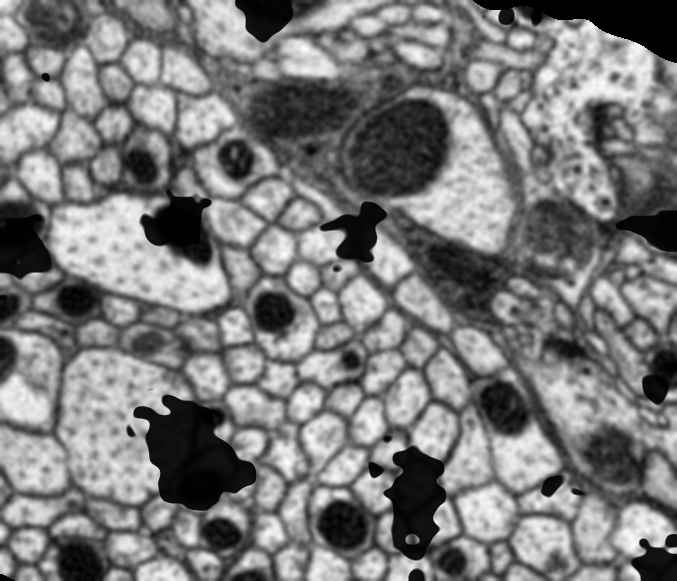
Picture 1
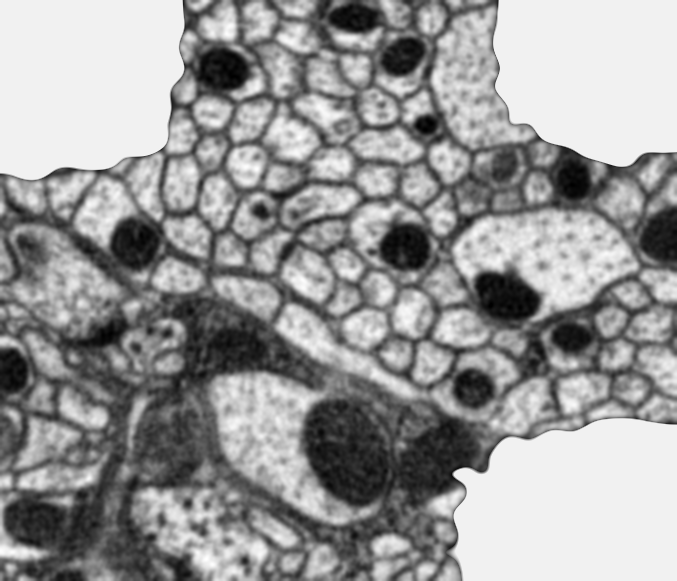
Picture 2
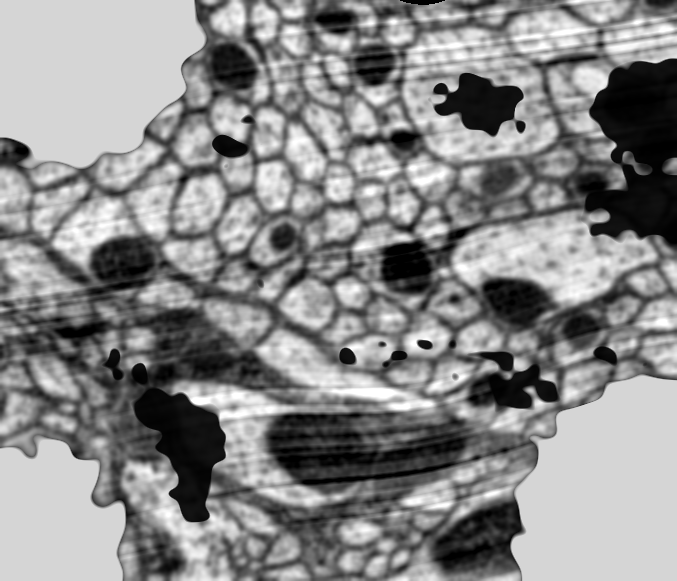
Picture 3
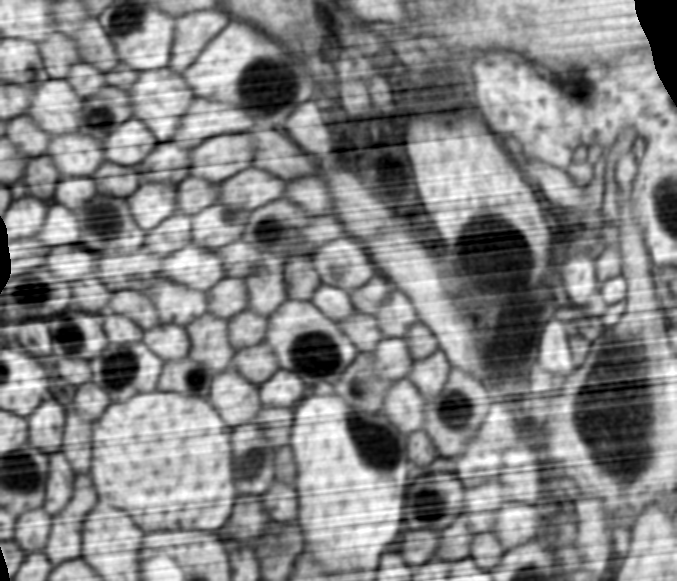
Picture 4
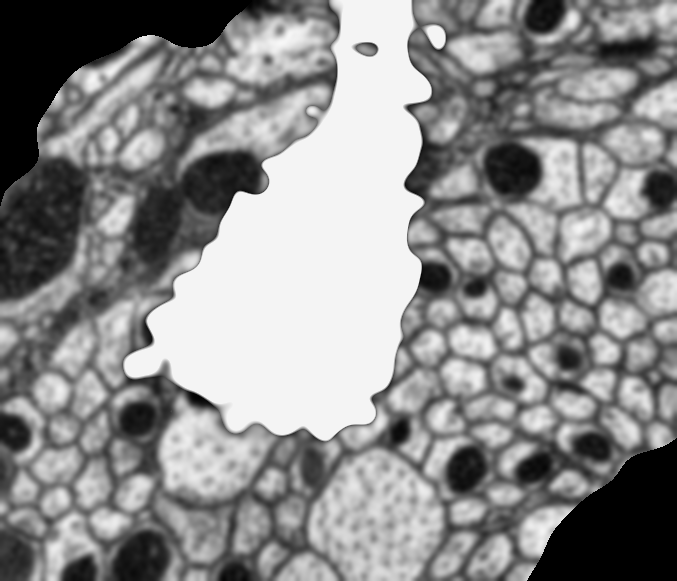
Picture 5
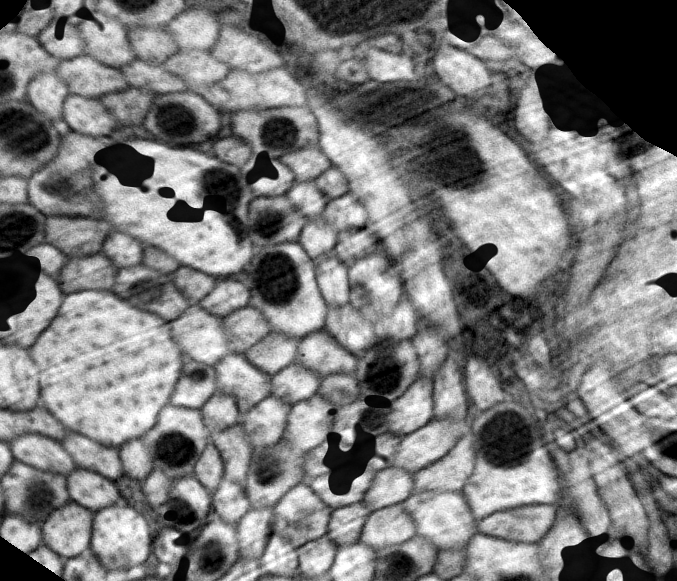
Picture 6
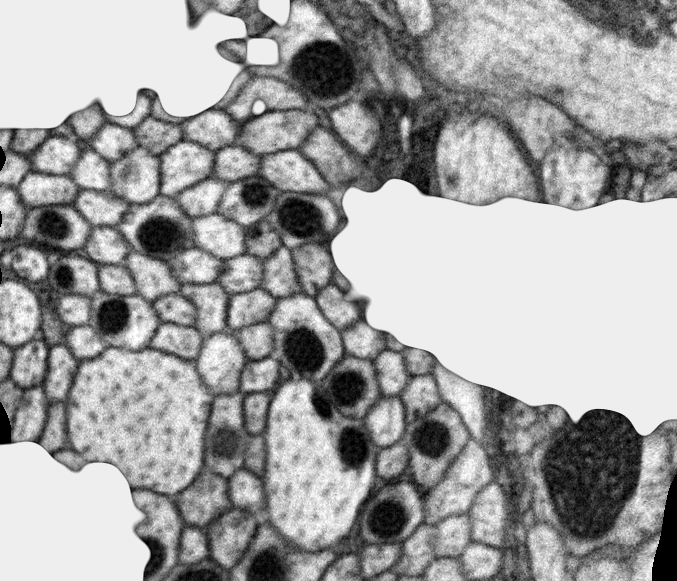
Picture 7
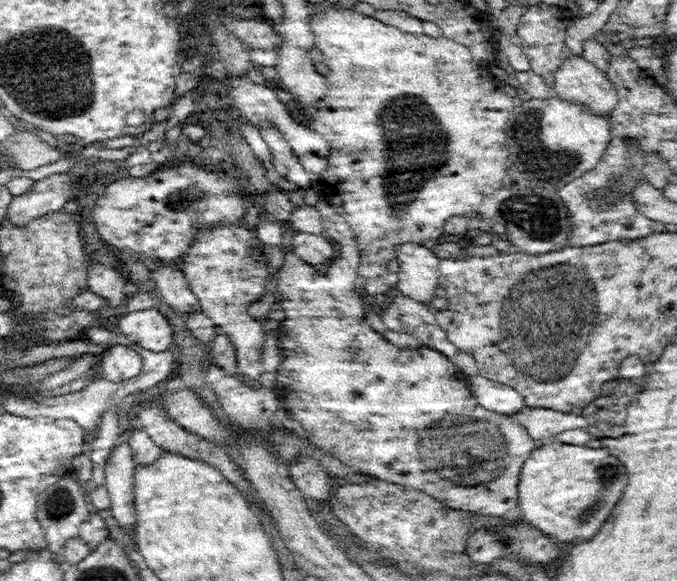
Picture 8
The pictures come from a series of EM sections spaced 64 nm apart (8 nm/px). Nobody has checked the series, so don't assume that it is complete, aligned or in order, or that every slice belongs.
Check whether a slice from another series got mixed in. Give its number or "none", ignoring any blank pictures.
8

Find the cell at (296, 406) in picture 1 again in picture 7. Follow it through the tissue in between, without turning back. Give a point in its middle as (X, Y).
(244, 274)

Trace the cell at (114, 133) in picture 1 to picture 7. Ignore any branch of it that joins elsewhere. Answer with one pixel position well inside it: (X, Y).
(418, 551)

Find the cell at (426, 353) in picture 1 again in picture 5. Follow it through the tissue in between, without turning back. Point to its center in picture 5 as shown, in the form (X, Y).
(418, 231)

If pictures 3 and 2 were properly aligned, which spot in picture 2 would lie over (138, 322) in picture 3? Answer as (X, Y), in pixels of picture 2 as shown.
(158, 314)

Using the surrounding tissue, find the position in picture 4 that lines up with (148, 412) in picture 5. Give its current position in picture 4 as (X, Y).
(424, 495)

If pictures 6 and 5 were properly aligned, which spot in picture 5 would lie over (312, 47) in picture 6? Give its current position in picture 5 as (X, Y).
(77, 283)

